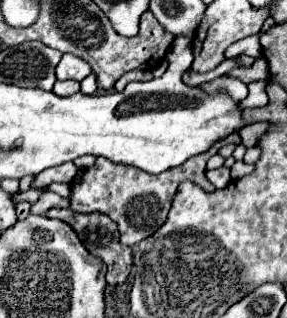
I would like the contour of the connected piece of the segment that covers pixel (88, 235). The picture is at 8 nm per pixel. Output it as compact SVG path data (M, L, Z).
M50 209L50 211L46 213L46 217L62 219L62 221L66 221L66 223L78 233L78 237L80 237L80 241L86 245L86 249L88 249L94 257L102 259L102 261L108 265L106 281L108 281L110 285L120 285L120 283L126 281L126 277L128 277L128 273L130 273L130 267L132 267L132 249L120 243L120 231L118 231L116 223L114 223L110 217L106 217L106 215L102 215L102 213L86 213L86 215L84 215L84 213L72 211L72 209Z

